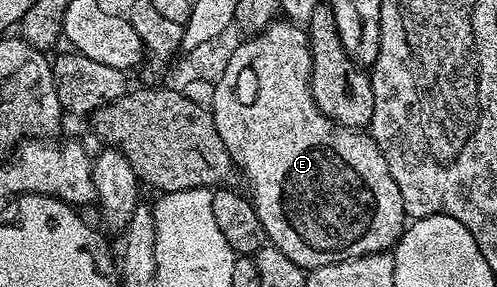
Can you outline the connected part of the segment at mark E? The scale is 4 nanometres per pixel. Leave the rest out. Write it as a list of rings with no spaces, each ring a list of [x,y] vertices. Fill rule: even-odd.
[[[277,19],[267,25],[261,33],[241,40],[240,46],[226,66],[222,77],[214,84],[214,99],[211,103],[214,127],[218,127],[218,135],[222,135],[222,143],[226,143],[226,151],[230,151],[230,159],[237,170],[244,172],[248,185],[252,188],[250,200],[258,211],[258,219],[262,219],[262,227],[266,227],[269,242],[275,245],[282,255],[294,259],[298,267],[306,271],[326,267],[330,263],[342,263],[350,259],[358,259],[366,255],[389,252],[399,241],[406,228],[406,214],[402,207],[402,194],[398,192],[398,183],[394,183],[394,175],[390,175],[390,167],[386,167],[386,159],[376,146],[376,140],[367,132],[339,125],[334,119],[322,115],[322,111],[312,98],[312,56],[308,46],[308,34],[294,21]]]

